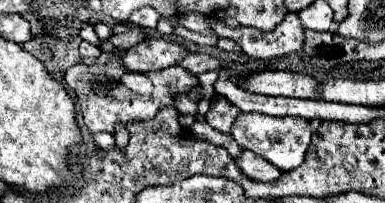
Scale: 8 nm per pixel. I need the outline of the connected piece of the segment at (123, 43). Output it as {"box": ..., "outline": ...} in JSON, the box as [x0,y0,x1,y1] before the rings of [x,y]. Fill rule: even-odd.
{"box":[101,27,147,51],"outline":[[[131,27],[129,31],[125,31],[125,33],[121,33],[121,35],[113,35],[113,37],[109,37],[107,41],[101,41],[101,49],[107,49],[109,47],[109,43],[117,49],[117,51],[127,51],[127,49],[131,49],[133,45],[137,45],[139,41],[143,41],[147,35],[139,29],[139,27]]]}

